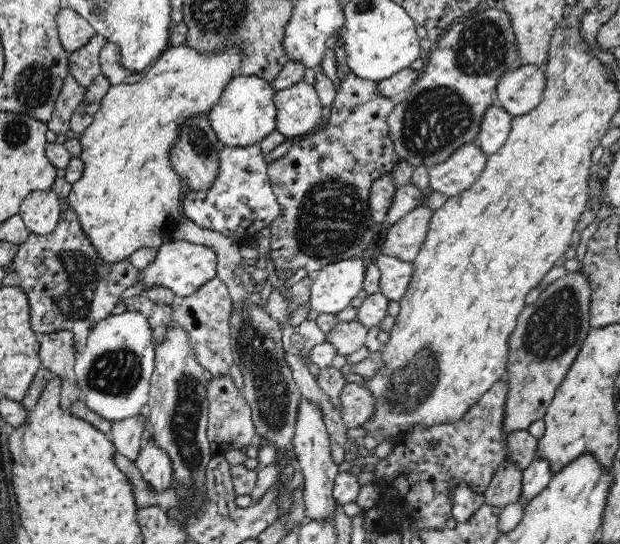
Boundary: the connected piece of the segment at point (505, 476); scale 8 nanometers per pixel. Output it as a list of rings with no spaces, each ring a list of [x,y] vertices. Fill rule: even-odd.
[[[504,460],[495,470],[484,491],[484,503],[503,508],[518,501],[522,490],[522,471],[513,462]]]

